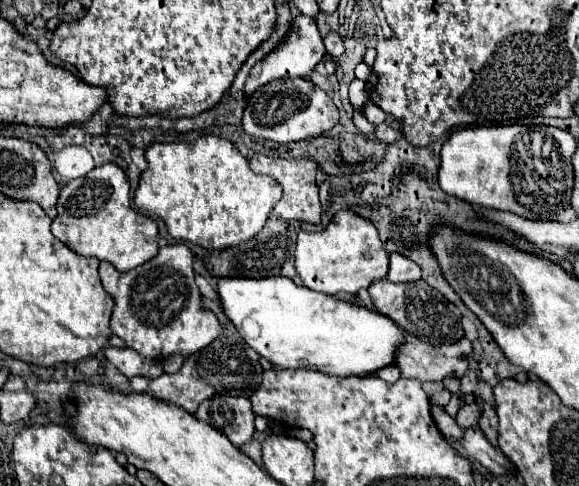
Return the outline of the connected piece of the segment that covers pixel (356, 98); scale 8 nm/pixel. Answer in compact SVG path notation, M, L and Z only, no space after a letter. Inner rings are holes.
M354 79L349 86L349 99L352 106L355 109L362 110L362 107L369 99L368 91L366 90L366 84L364 81L359 79Z

